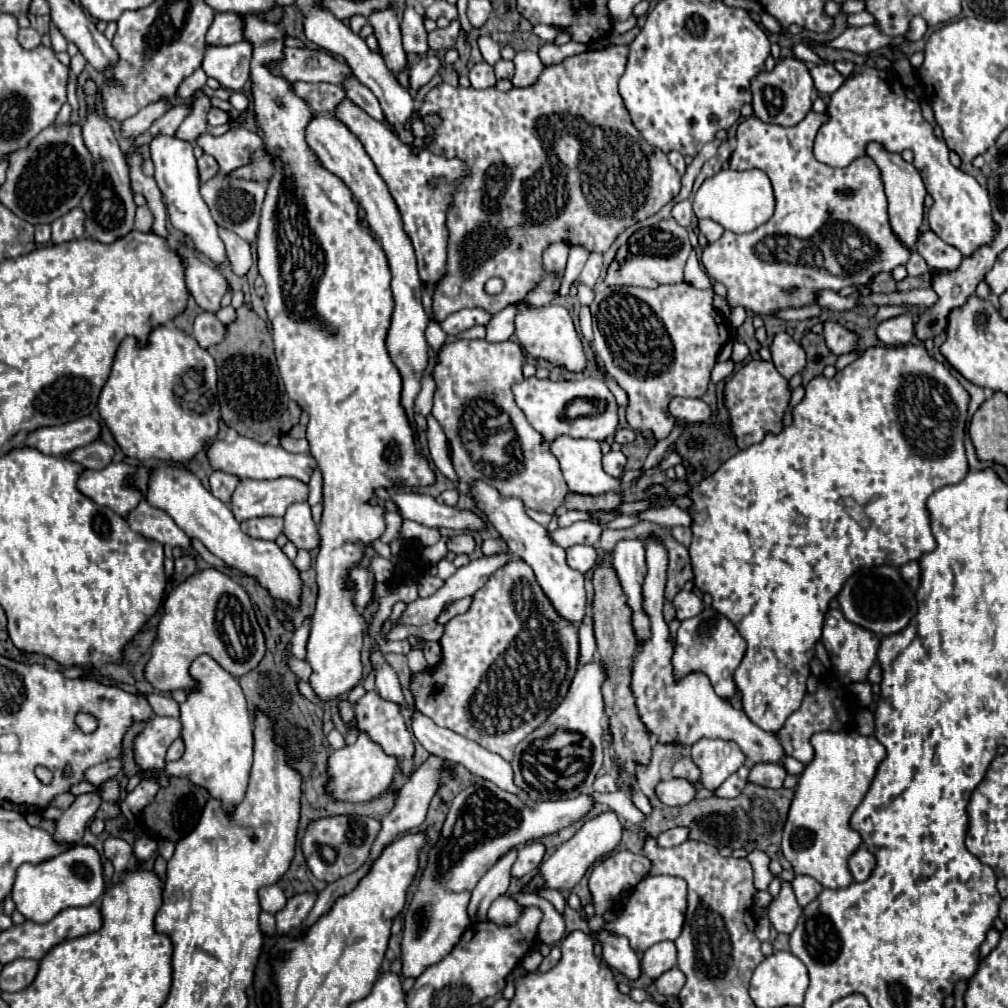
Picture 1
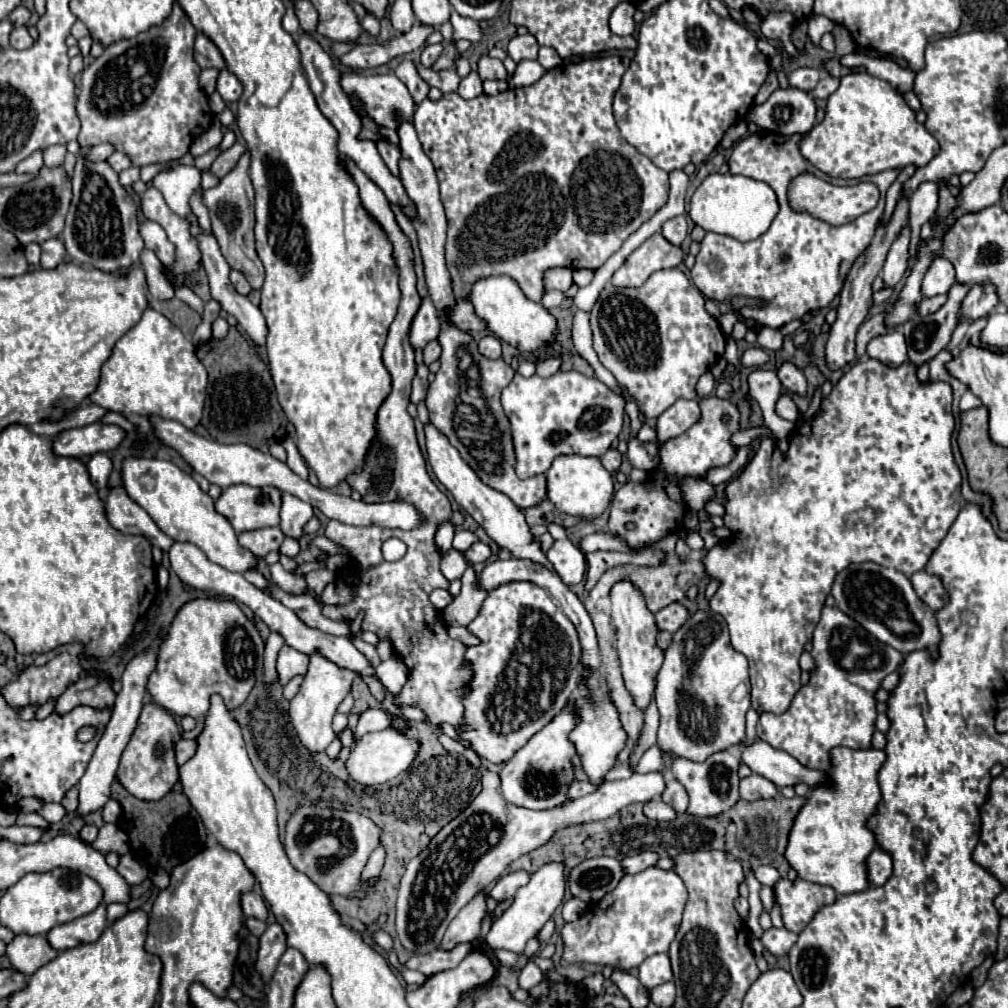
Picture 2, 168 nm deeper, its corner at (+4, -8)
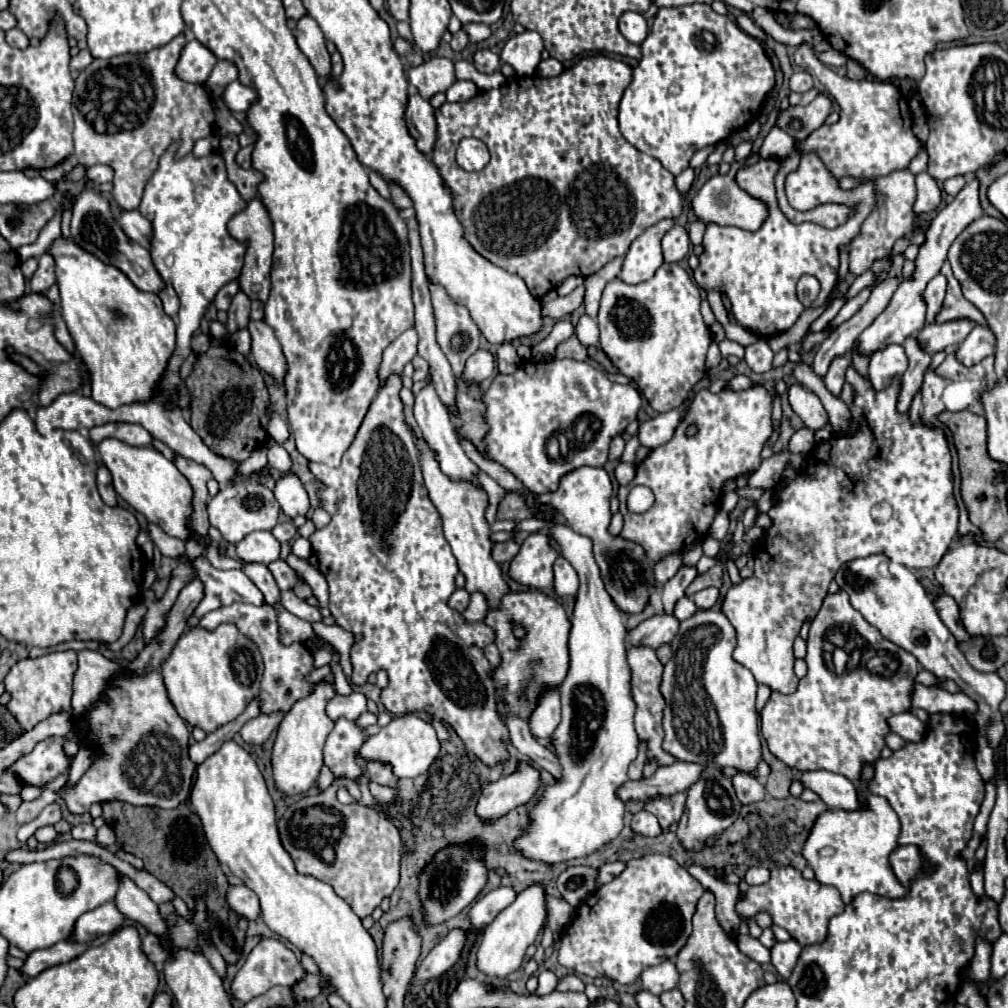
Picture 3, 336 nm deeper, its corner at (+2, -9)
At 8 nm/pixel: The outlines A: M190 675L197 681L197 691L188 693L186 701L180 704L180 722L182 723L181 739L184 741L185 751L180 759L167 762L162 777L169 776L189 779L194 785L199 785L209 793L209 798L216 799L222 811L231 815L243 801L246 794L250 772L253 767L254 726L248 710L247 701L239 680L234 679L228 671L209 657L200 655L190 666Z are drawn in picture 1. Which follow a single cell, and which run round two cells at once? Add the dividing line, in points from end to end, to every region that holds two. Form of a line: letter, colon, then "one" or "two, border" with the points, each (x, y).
A: one

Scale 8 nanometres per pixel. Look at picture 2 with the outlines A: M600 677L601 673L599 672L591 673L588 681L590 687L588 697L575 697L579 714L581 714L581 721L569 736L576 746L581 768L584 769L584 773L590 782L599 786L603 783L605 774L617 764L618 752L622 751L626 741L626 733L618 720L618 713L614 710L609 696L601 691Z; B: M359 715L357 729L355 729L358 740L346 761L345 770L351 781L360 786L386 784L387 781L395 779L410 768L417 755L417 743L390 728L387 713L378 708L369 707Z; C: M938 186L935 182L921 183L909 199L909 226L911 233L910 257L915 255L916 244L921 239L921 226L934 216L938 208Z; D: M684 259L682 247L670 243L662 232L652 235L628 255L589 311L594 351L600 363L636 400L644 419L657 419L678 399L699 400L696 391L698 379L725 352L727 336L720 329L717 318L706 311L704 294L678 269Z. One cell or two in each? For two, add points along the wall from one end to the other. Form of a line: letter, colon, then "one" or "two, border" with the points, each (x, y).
A: one
B: two, border (389, 726), (382, 730), (365, 732), (358, 738)
C: one
D: two, border (677, 268), (657, 269), (639, 286), (619, 287), (610, 283)

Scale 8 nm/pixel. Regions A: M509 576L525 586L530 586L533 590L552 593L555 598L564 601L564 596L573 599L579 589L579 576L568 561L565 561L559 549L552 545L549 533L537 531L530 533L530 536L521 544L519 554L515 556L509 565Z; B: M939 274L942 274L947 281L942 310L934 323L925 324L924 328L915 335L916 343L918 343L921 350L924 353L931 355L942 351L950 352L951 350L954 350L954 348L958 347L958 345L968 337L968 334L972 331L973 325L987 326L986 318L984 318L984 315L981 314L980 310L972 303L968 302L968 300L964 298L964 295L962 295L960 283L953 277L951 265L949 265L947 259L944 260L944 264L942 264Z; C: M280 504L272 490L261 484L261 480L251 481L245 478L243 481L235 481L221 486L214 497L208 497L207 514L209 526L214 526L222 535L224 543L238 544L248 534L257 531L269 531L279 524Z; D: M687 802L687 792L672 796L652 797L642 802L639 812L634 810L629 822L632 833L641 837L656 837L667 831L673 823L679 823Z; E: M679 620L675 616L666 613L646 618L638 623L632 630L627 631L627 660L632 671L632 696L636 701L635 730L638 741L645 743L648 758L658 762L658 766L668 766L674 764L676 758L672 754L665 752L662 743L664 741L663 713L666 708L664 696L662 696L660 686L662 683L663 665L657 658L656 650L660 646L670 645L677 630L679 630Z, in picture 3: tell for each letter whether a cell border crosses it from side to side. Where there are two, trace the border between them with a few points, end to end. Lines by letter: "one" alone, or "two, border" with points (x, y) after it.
A: two, border (560, 557), (552, 566), (552, 592)
B: two, border (935, 321), (964, 319), (968, 320), (972, 325)
C: one
D: two, border (640, 807), (656, 819), (662, 831)
E: two, border (628, 645), (631, 644), (637, 647), (647, 646), (655, 650)

